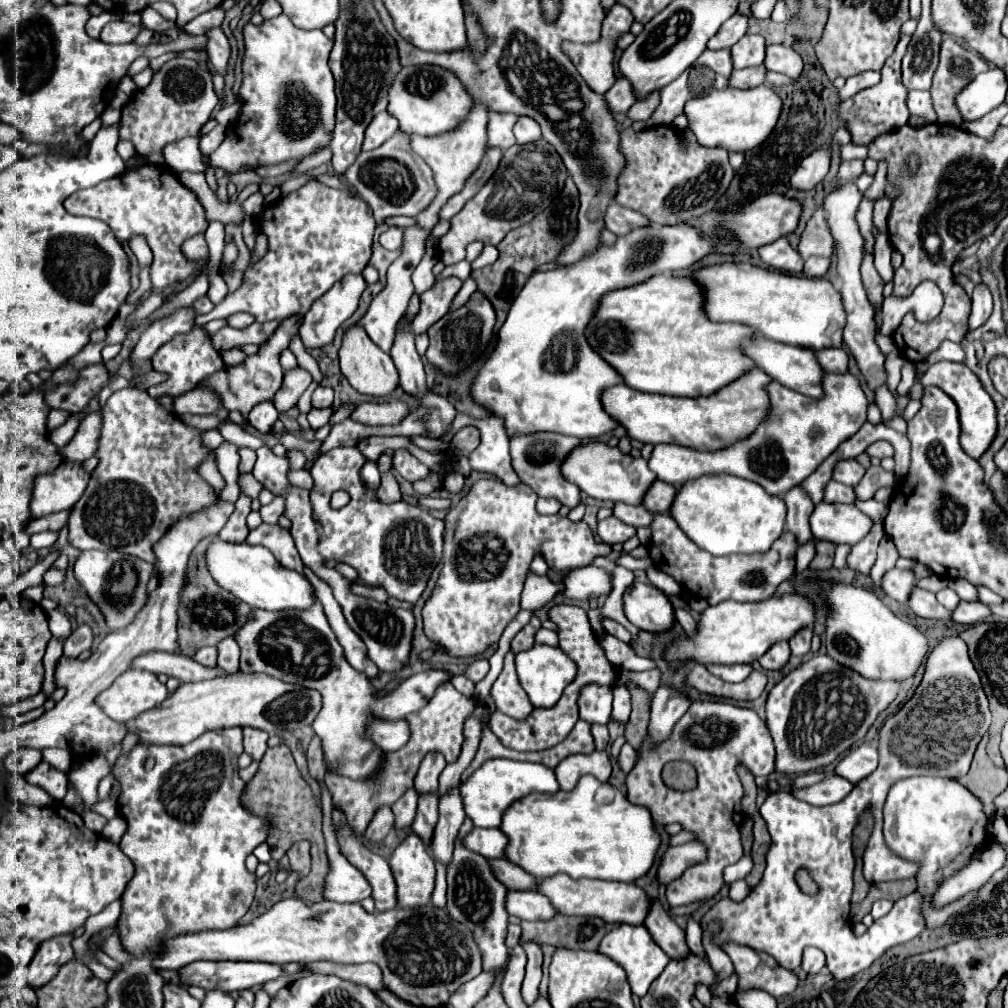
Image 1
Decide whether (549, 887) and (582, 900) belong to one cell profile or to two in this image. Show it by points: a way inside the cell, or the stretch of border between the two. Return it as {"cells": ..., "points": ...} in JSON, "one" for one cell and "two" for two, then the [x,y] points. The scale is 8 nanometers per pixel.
{"cells":"one","points":[[566,891]]}

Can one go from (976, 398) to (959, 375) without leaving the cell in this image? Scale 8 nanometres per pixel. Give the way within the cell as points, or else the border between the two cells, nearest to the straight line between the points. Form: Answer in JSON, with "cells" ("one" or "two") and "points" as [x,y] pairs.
{"cells":"one","points":[[976,397]]}

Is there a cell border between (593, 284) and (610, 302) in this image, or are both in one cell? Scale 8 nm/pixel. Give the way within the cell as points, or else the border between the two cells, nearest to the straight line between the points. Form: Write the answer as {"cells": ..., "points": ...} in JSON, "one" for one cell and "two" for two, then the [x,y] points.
{"cells":"two","points":[[584,332],[588,322],[592,319],[593,313],[596,311],[600,298],[606,292],[635,286],[644,281]]}

